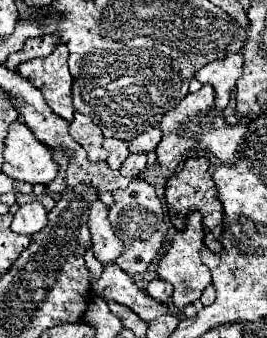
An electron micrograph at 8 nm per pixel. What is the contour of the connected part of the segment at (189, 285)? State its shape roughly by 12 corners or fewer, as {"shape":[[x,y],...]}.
{"shape":[[199,211],[169,243],[157,275],[181,311],[211,283]]}

